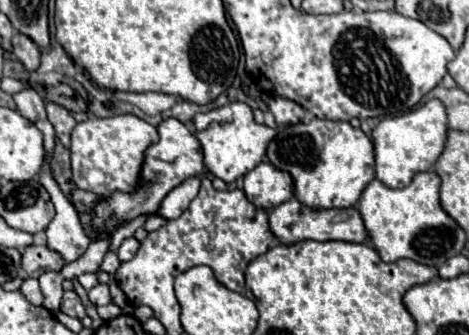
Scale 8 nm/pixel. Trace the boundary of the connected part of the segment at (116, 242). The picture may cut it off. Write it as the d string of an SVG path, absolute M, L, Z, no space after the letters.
M138 217L136 221L130 221L130 223L122 225L122 227L120 227L120 229L118 229L118 231L112 235L112 241L110 241L110 249L112 249L112 251L116 251L124 239L132 237L132 235L134 235L134 231L136 231L140 225L144 225L144 221L146 221L146 217Z

